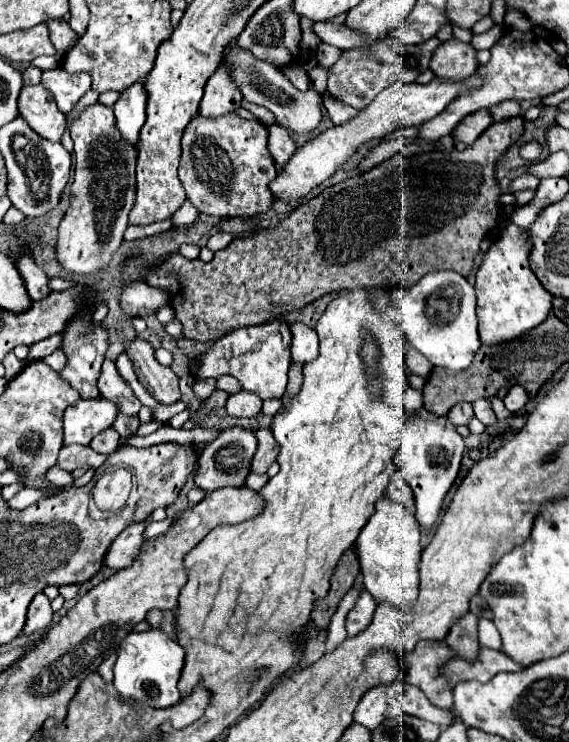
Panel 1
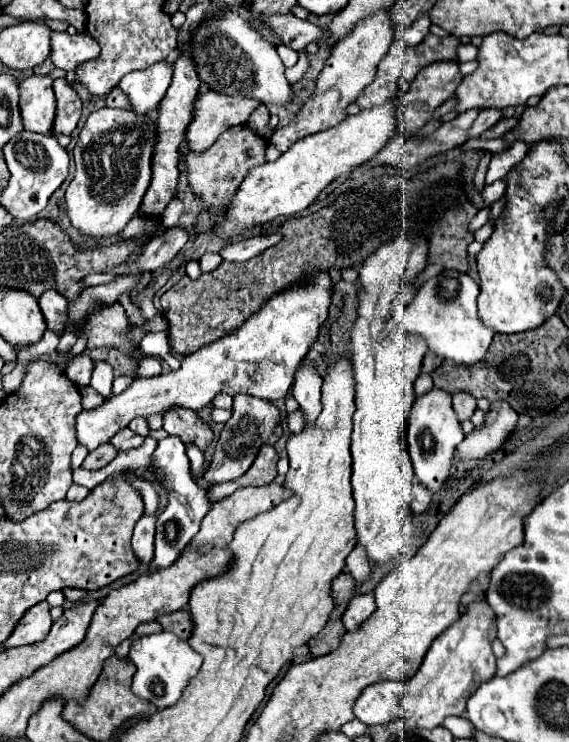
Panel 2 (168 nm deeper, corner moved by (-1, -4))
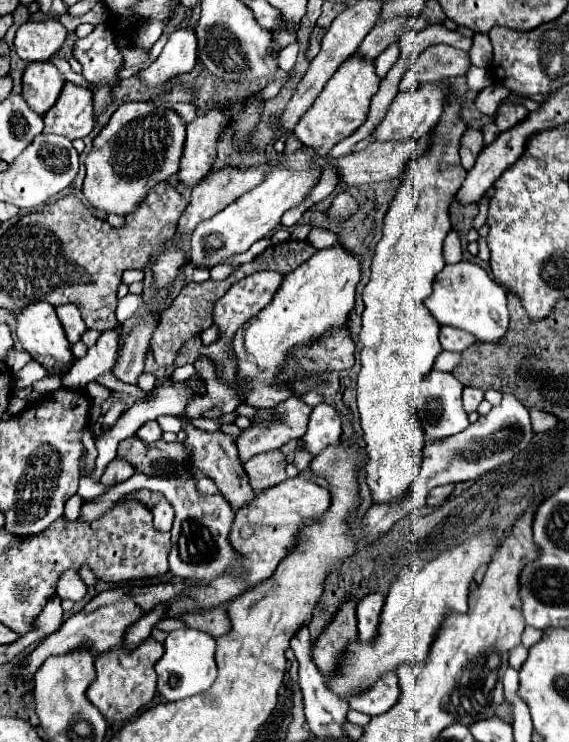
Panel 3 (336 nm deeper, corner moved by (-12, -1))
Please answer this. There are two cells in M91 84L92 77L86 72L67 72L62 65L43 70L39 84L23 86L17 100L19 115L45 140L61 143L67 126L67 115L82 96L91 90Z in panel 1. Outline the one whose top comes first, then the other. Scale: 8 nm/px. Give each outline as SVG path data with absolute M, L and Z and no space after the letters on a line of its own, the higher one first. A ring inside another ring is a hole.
M60 65L43 70L39 83L54 97L58 110L69 115L82 96L91 90L92 77L86 72L67 72Z
M39 84L23 86L17 100L19 115L45 140L61 143L67 115L58 110L54 97Z

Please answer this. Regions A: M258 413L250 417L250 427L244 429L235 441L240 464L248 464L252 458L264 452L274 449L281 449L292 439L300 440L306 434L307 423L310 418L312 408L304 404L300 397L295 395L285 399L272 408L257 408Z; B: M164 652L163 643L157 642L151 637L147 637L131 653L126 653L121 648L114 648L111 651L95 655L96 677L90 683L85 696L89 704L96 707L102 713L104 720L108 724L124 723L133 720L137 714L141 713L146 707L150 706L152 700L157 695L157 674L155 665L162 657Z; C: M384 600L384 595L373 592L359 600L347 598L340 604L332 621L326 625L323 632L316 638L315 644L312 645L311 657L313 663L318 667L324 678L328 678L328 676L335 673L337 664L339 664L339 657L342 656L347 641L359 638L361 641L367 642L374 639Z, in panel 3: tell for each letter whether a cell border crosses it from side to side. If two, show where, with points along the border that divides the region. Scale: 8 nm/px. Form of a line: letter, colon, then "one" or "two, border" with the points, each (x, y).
A: one
B: one
C: two, border (357, 600), (354, 614), (358, 637)

